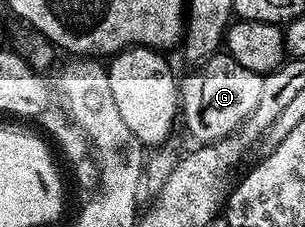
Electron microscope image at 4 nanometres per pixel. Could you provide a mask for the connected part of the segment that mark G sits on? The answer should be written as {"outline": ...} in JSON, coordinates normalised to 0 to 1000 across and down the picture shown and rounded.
{"outline":[[[725,220],[692,247],[666,282],[652,286],[607,352],[593,348],[584,370],[584,449],[597,471],[597,529],[623,559],[643,564],[630,599],[646,639],[698,634],[728,608],[741,608],[757,581],[793,559],[807,520],[820,520],[826,489],[846,467],[846,432],[859,419],[859,361],[866,335],[833,308],[807,308],[793,273],[780,273],[744,225]]]}

